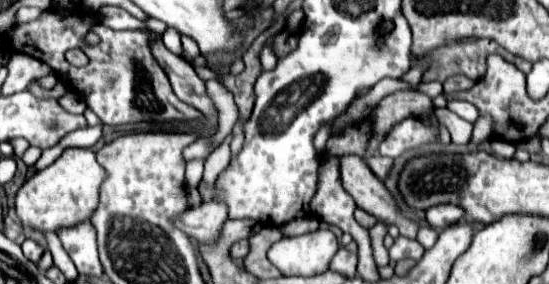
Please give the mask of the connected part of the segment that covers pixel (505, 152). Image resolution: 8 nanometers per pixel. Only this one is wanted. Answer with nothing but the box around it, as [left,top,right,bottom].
[492,140,517,158]

